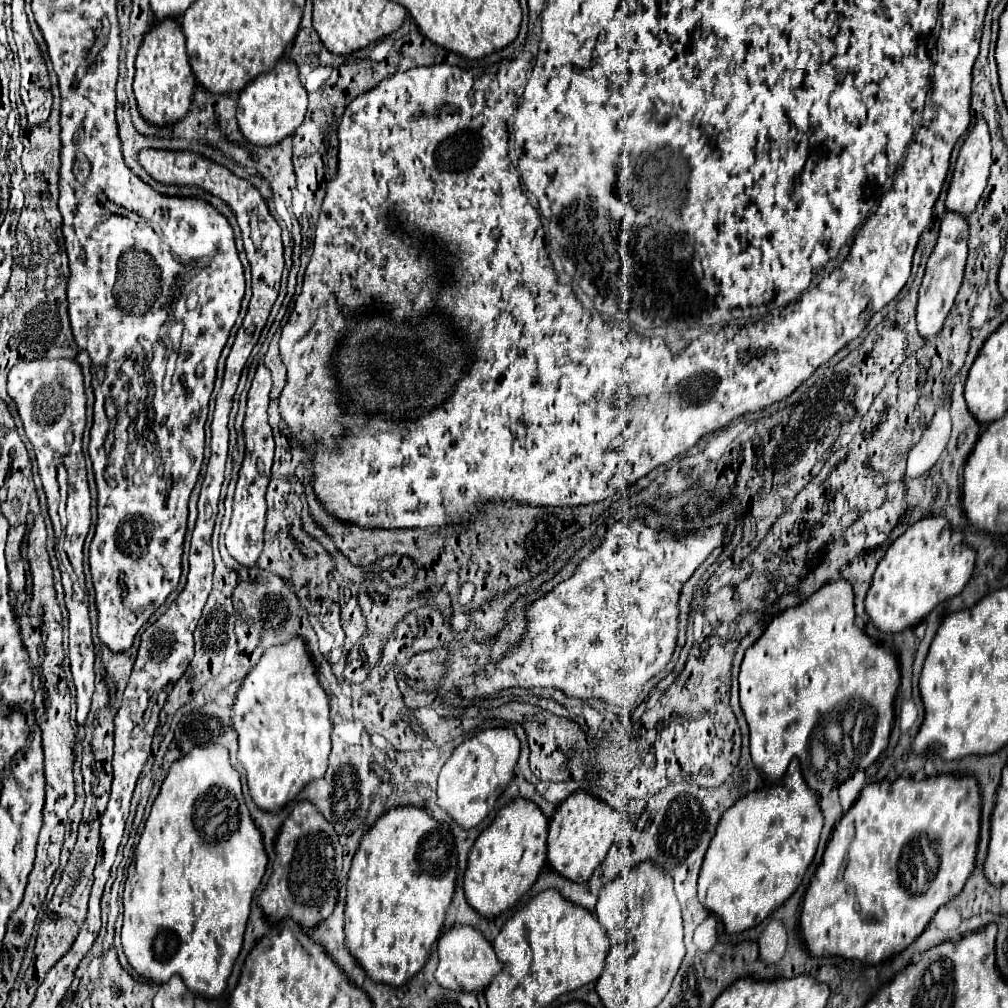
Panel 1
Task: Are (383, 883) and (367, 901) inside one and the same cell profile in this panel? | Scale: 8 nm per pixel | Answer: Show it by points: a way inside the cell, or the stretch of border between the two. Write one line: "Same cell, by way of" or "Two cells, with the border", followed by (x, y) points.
Same cell, by way of (372, 889)

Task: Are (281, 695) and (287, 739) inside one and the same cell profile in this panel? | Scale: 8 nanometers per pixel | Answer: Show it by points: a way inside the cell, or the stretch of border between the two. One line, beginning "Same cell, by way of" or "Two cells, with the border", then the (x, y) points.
Same cell, by way of (292, 736)

